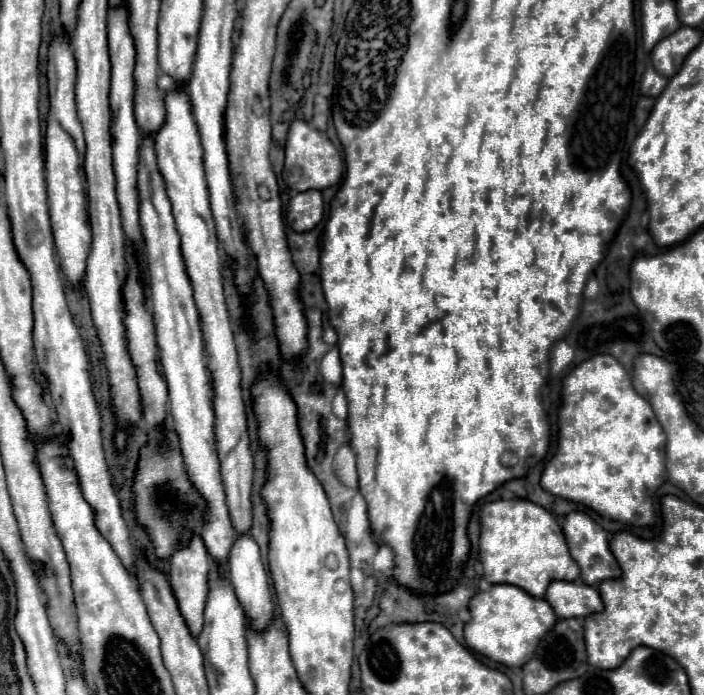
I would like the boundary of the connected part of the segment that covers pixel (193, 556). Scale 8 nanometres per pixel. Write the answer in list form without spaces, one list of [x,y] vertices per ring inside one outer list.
[[[194,537],[186,549],[180,549],[178,553],[174,553],[170,567],[172,567],[170,569],[170,587],[178,601],[178,609],[184,617],[192,637],[198,637],[202,631],[202,623],[204,623],[204,605],[206,605],[206,597],[208,597],[208,573],[212,567],[212,561],[206,553],[206,547],[202,545],[202,539]]]

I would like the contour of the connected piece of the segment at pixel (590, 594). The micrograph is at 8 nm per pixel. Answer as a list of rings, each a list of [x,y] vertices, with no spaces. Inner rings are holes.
[[[582,581],[550,583],[546,591],[546,601],[554,605],[554,613],[558,613],[560,619],[570,619],[570,617],[582,619],[592,613],[600,613],[604,609],[598,589]]]

